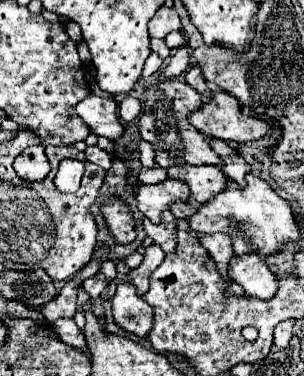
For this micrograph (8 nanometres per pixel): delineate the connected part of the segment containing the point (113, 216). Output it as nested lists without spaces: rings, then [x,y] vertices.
[[[109,199],[105,205],[101,205],[101,213],[107,219],[107,225],[115,239],[121,243],[131,243],[135,239],[135,221],[127,205],[119,199]]]

